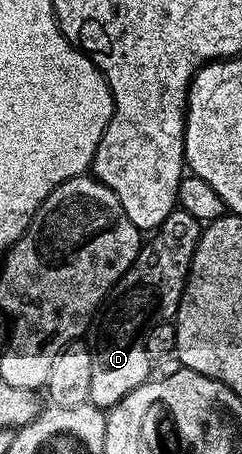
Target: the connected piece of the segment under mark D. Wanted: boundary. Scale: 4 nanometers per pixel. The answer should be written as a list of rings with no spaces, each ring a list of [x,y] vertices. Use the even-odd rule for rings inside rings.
[[[176,208],[165,216],[158,230],[150,235],[151,238],[139,247],[139,255],[124,274],[115,281],[115,286],[107,293],[85,335],[85,345],[91,351],[93,360],[93,377],[89,383],[90,405],[100,408],[110,408],[118,404],[129,392],[133,392],[152,377],[153,360],[145,348],[148,332],[157,324],[172,321],[179,311],[179,301],[187,283],[187,274],[191,271],[191,261],[199,243],[201,224],[189,212]]]

